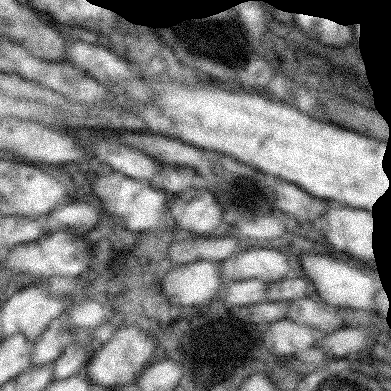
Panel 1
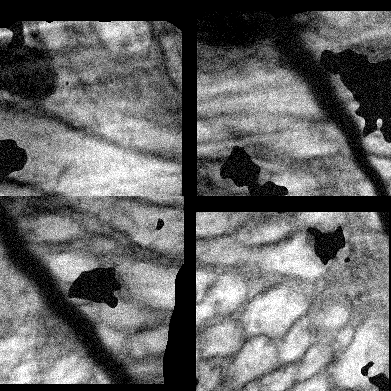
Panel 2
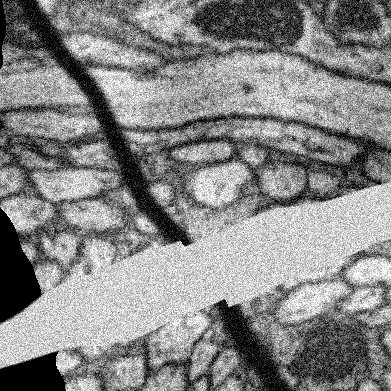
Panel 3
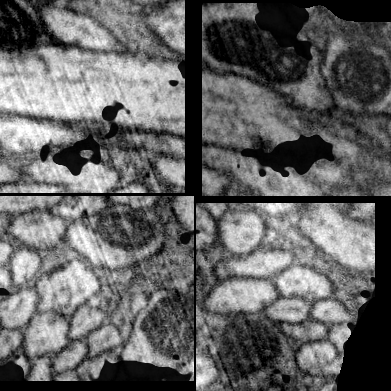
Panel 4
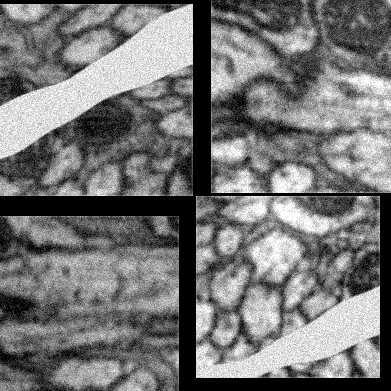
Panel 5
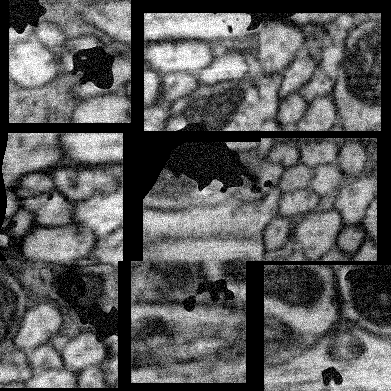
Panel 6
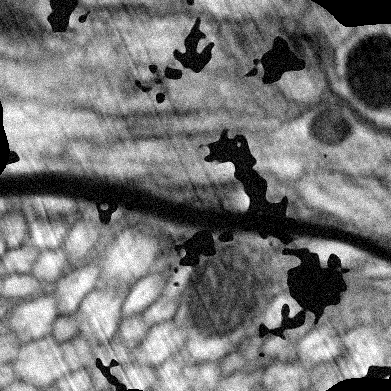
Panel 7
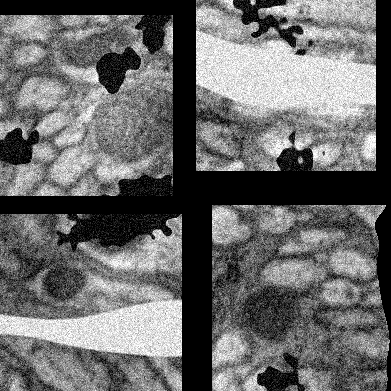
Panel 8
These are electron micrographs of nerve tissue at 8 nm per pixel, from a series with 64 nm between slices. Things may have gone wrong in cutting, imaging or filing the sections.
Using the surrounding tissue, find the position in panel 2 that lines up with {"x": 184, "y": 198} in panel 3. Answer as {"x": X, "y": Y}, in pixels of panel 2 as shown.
{"x": 366, "y": 218}

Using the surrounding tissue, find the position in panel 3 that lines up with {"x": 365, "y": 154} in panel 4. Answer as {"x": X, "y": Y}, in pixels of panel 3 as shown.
{"x": 377, "y": 91}

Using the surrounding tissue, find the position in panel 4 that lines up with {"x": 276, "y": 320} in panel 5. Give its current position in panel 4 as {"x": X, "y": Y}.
{"x": 63, "y": 342}

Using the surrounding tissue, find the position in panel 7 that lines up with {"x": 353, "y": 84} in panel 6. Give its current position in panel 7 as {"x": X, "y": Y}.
{"x": 193, "y": 312}

